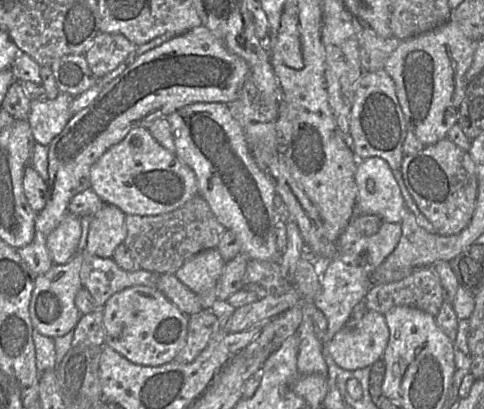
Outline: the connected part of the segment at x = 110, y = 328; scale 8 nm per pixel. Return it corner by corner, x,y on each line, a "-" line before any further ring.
138,285
113,294
102,308
105,344
142,366
161,366
173,361
185,344
188,316
157,288

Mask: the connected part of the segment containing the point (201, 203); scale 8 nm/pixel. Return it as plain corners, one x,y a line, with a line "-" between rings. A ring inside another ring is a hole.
199,194
168,213
154,216
126,215
125,224
127,235
123,244
128,247
136,266
159,275
175,274
192,256
215,249
226,230

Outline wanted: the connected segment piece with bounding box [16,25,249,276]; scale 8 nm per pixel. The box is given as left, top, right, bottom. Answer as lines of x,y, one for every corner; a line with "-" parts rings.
203,25
137,54
134,61
109,82
90,105
69,119
48,146
48,200
45,207
36,213
32,242
16,249
29,270
39,276
53,266
46,238
68,213
70,200
90,188
90,168
111,146
121,142
131,129
147,128
153,120
165,118
186,105
236,100
248,74
247,62
231,53

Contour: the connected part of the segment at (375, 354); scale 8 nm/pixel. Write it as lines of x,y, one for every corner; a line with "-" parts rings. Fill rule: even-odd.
367,310
356,326
344,325
327,344
327,353
342,369
371,367
381,359
389,340
384,315

